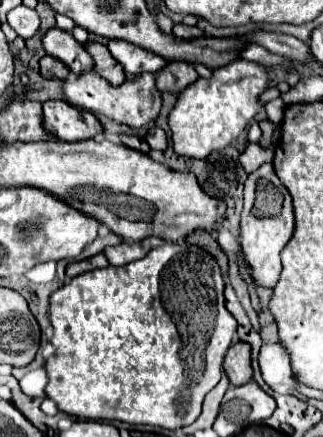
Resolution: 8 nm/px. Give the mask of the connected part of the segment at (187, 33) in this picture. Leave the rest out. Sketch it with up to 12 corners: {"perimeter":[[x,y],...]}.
{"perimeter":[[177,23],[173,35],[179,39],[205,37],[199,27],[187,27]]}

